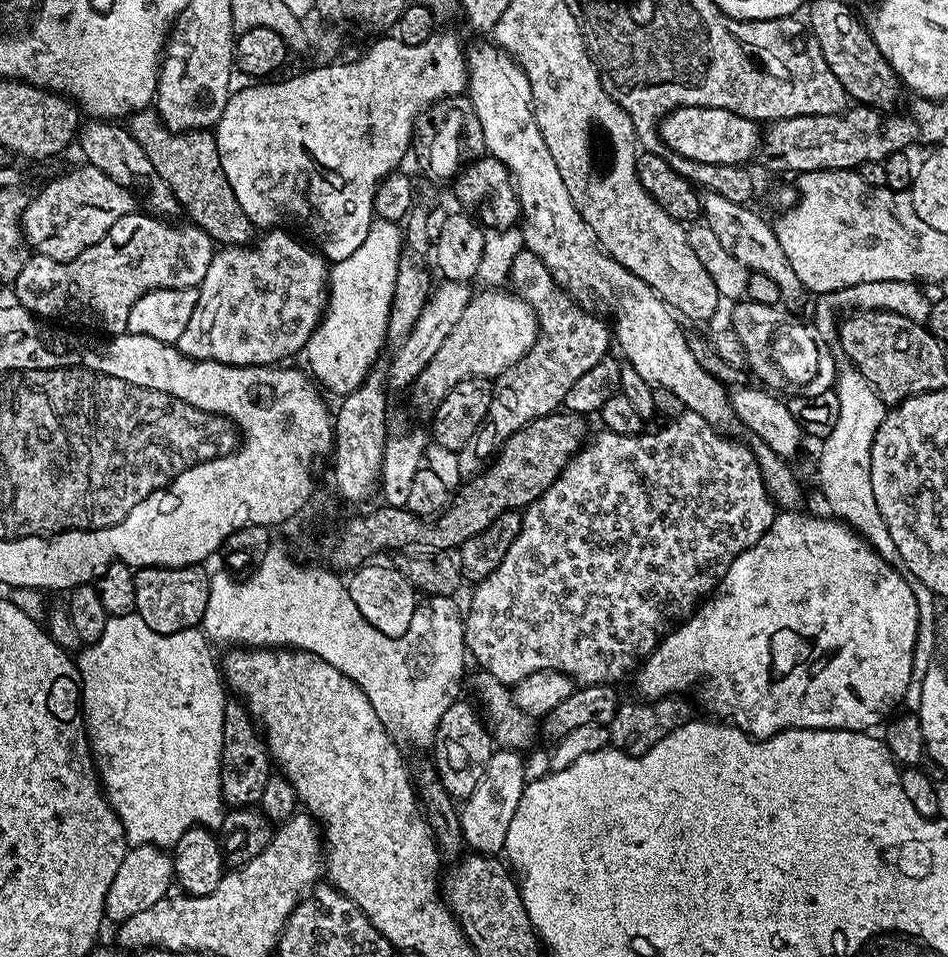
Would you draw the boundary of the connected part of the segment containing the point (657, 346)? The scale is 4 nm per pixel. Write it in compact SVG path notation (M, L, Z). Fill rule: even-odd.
M492 42L469 43L466 63L466 95L472 99L474 110L478 110L487 155L498 158L498 162L506 166L516 185L525 249L542 258L546 270L550 270L557 284L576 303L612 315L610 324L614 329L615 347L616 344L620 347L619 355L646 383L652 388L670 390L670 394L675 394L684 403L687 411L702 414L702 418L719 432L735 433L738 421L729 393L725 385L698 366L694 354L690 354L688 336L680 329L681 321L660 295L642 282L642 278L626 270L626 266L619 264L596 243L594 230L590 230L571 201L570 190L566 190L566 182L562 182L562 174L558 174L558 166L554 166L554 158L547 150L542 130L538 130L538 122L532 114L528 76L507 52Z

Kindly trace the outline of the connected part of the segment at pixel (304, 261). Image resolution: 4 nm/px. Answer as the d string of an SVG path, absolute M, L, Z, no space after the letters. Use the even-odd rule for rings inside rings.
M268 230L263 233L264 236L257 244L245 242L242 244L233 244L224 246L213 255L210 262L210 270L206 270L206 278L202 278L202 282L198 286L199 294L197 305L193 308L193 314L186 323L186 328L182 332L182 336L175 342L175 348L183 354L189 356L191 360L213 360L219 364L233 364L239 368L248 368L252 364L261 366L272 366L277 362L284 362L287 356L292 356L295 352L303 353L307 346L307 342L311 335L314 334L317 326L325 313L326 309L326 293L329 291L329 265L326 263L319 251L313 250L303 239L295 240L288 230Z

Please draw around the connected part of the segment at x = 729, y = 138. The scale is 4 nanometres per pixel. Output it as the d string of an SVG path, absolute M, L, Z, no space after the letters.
M678 107L660 120L660 140L688 160L724 166L745 165L760 146L759 125L721 107Z

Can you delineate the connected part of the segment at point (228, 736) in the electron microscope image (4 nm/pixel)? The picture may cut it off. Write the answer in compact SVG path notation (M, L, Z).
M225 703L222 714L222 754L220 755L220 792L225 805L251 809L259 805L262 789L270 775L268 745L257 721L243 703Z

